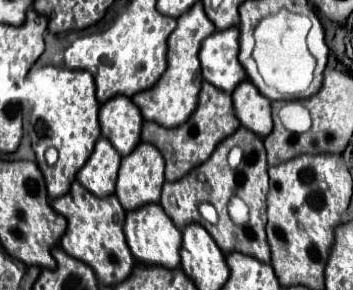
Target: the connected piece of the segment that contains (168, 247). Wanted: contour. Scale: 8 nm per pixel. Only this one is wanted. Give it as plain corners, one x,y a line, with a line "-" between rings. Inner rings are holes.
145,205
141,209
129,211
125,219
125,239
135,259
145,265
157,265
165,269
179,267
179,249
181,249
181,231
165,217
161,205

